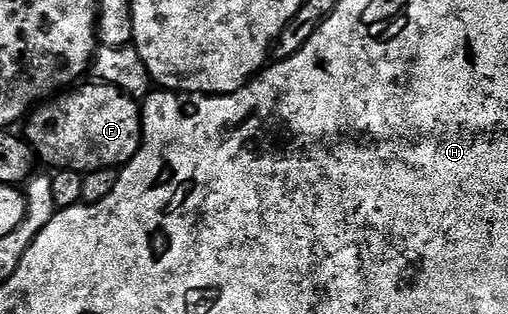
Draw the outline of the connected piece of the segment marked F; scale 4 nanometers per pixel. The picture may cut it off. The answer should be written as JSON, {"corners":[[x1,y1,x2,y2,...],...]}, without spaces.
{"corners":[[80,84,40,104,26,118,25,140,42,164,44,161,55,169,92,173,94,169,126,165,139,149,143,135,140,102,115,85,90,84]]}

